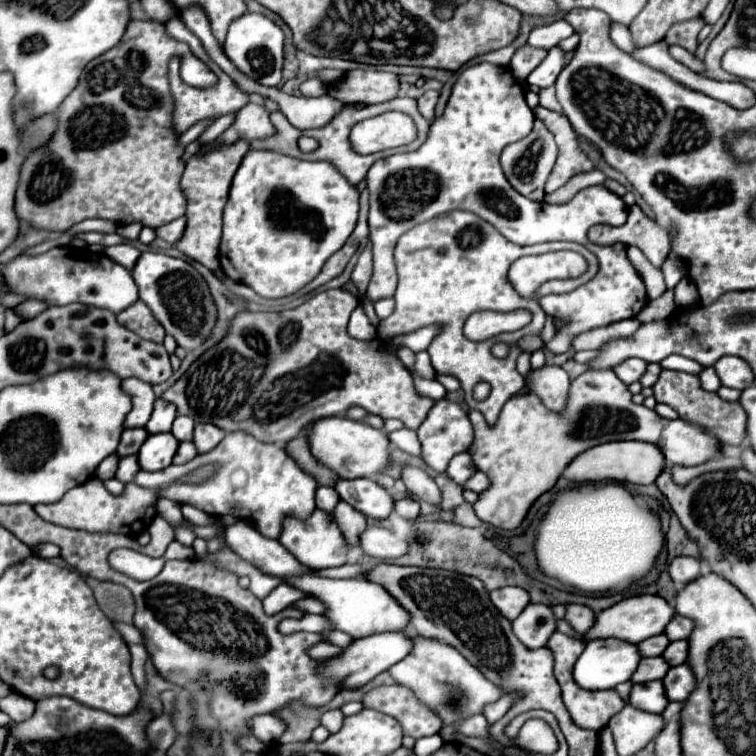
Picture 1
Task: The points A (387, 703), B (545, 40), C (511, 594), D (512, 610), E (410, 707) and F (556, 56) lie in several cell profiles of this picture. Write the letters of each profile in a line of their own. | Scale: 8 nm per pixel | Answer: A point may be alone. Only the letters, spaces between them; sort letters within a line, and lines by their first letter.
A E
B
C D
F

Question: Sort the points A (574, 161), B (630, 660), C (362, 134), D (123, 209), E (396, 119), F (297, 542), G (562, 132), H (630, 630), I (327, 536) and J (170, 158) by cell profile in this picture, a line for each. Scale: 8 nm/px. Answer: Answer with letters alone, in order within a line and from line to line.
A G
B
C E
D J
F I
H

